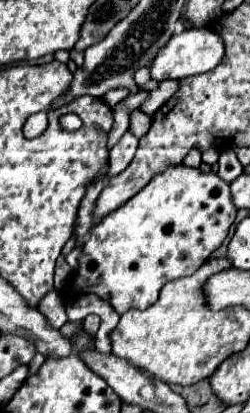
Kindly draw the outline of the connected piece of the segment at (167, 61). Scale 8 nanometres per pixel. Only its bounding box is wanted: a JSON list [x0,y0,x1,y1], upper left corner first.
[150,27,224,81]

